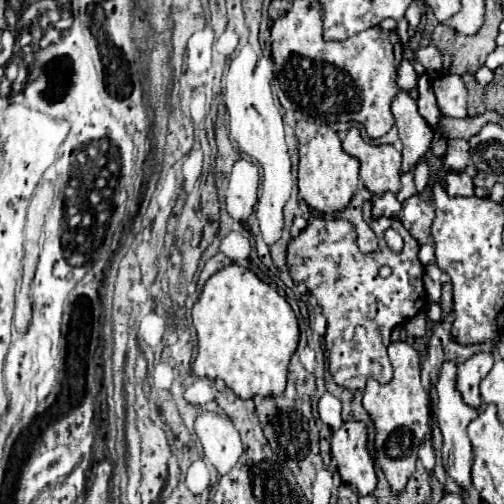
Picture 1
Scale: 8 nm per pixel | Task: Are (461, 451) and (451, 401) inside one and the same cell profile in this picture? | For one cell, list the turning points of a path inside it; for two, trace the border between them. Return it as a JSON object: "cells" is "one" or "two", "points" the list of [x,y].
{"cells":"one","points":[[453,426]]}

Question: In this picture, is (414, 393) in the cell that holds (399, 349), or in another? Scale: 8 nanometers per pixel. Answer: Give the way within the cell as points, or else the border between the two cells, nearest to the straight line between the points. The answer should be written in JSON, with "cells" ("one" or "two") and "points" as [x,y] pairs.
{"cells":"one","points":[[403,371]]}

